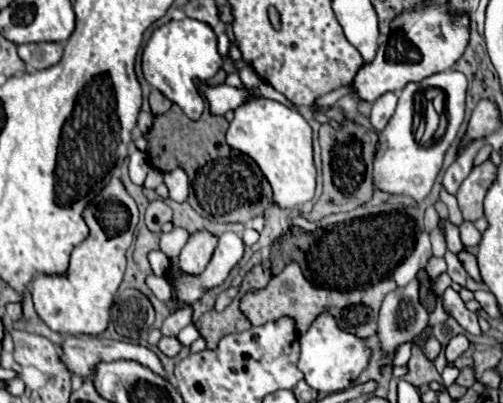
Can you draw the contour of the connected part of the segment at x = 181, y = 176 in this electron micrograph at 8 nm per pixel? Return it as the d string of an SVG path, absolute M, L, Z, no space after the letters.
M176 167L174 171L170 173L164 173L164 183L170 191L170 199L178 201L178 203L184 203L188 199L188 175L182 167Z

